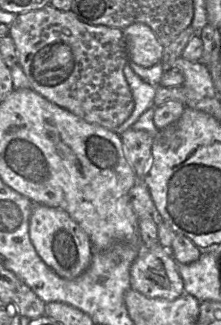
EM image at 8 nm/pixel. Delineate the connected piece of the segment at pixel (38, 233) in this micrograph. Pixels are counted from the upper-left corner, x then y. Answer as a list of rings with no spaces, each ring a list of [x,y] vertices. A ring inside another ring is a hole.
[[[34,204],[29,220],[29,238],[43,262],[62,278],[77,278],[91,263],[93,248],[88,235],[62,209]]]

